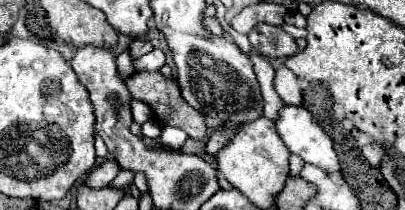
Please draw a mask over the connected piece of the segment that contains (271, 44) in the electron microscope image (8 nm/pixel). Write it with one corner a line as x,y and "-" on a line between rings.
256,24
248,34
248,40
258,52
270,58
288,58
298,52
296,40
282,28
270,24

